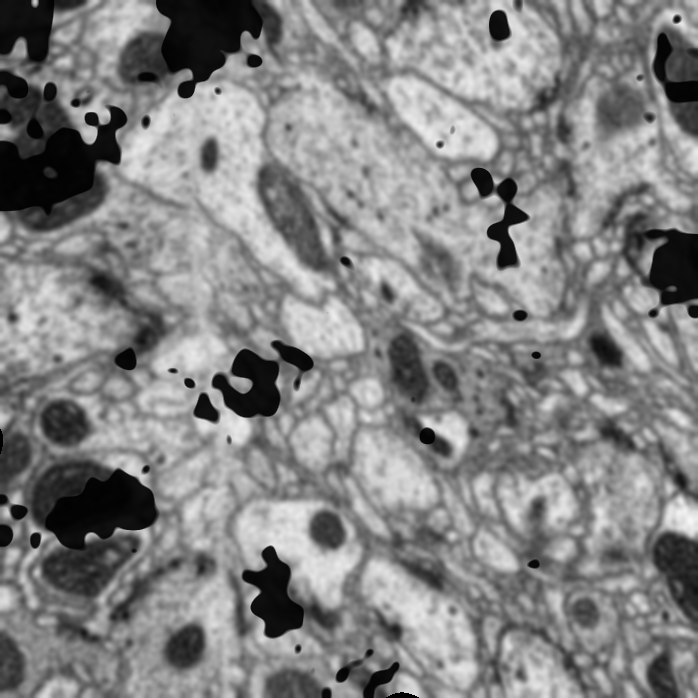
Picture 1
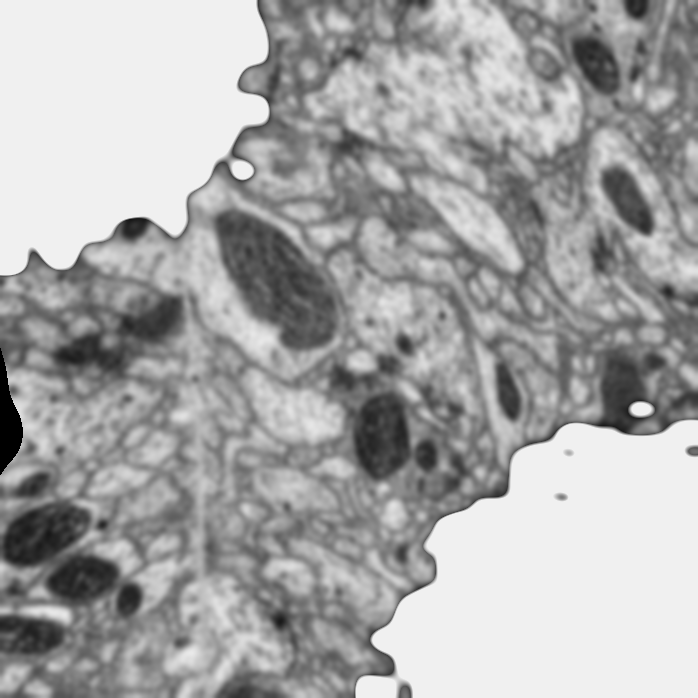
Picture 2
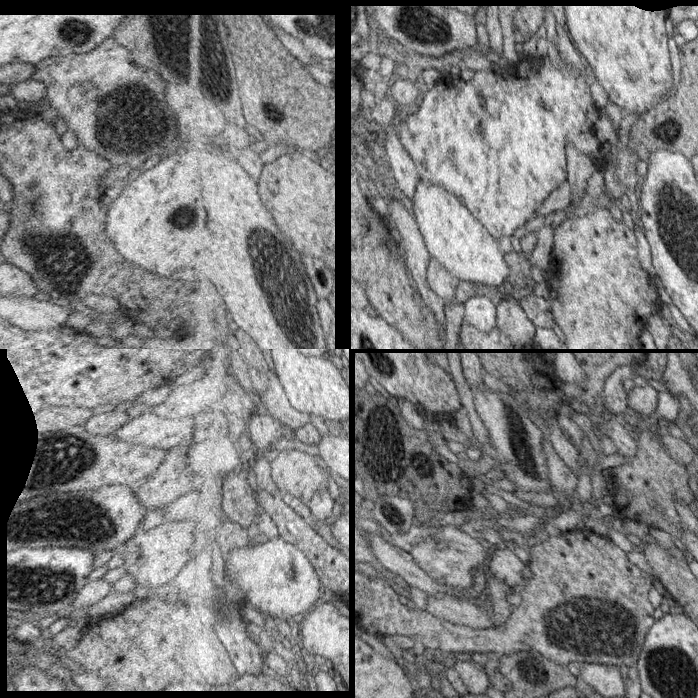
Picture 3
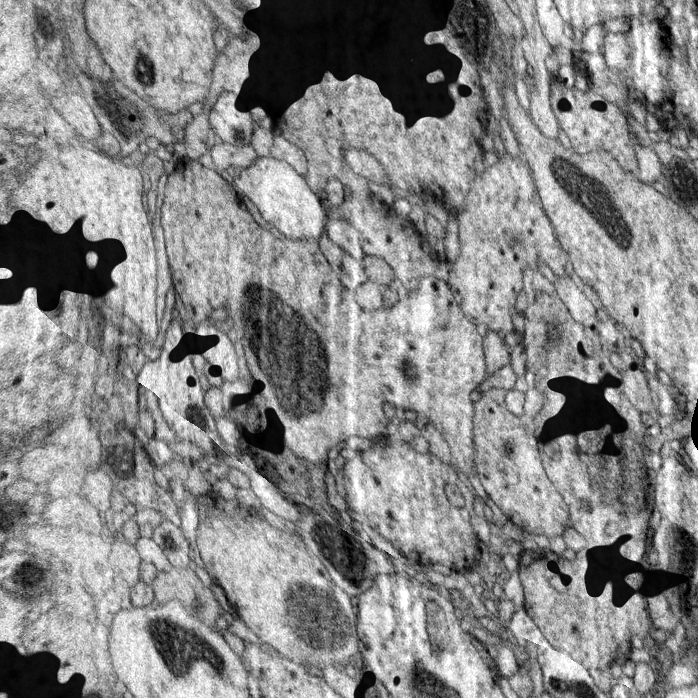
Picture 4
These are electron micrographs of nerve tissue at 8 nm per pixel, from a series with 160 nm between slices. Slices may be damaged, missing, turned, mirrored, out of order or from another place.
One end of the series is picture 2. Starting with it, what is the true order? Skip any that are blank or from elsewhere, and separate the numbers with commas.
2, 3, 1, 4

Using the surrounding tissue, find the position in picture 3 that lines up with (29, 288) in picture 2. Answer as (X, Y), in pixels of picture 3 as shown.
(48, 271)

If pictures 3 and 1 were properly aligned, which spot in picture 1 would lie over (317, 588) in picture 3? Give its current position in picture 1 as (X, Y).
(350, 541)

